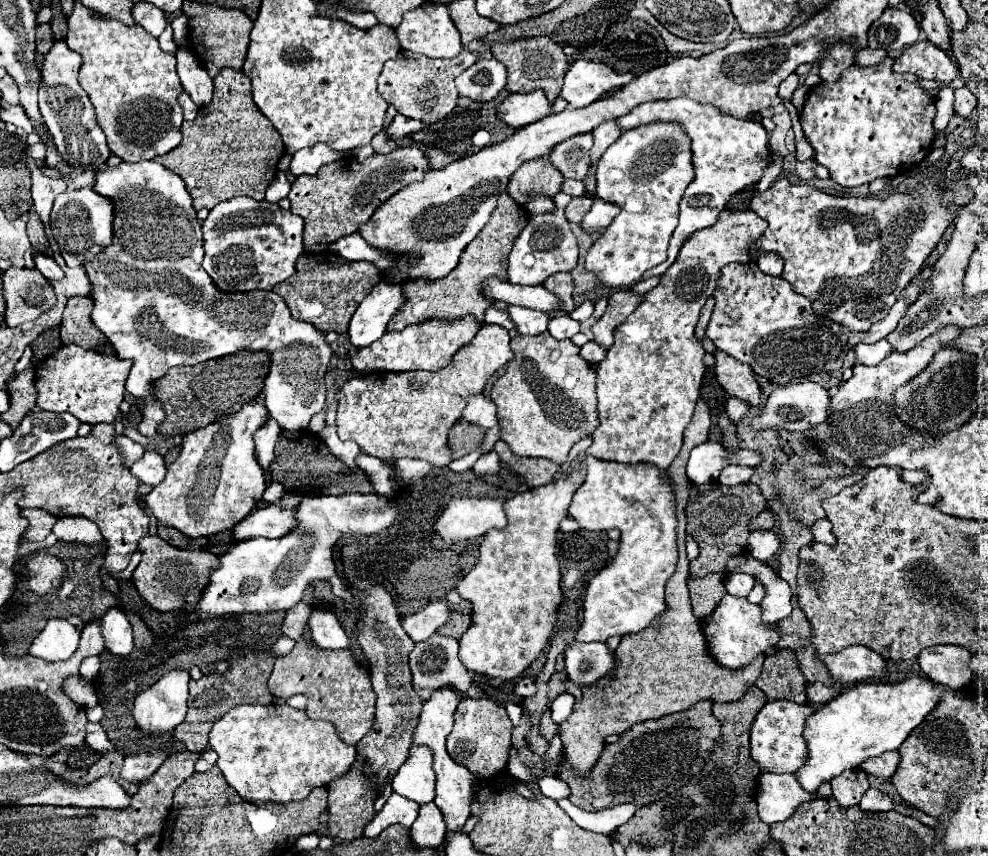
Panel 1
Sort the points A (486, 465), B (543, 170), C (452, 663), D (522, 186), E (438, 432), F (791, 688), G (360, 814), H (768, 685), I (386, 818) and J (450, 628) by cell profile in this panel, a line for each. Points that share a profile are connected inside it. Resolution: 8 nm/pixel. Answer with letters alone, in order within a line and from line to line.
A
B D
C
E
F H
G
I
J

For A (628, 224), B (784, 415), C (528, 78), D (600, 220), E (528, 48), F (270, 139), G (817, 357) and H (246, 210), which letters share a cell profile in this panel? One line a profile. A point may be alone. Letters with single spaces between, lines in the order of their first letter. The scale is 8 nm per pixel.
A
B
C E
D
F
G
H

